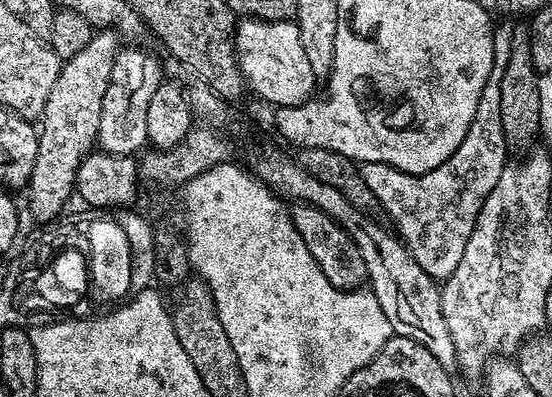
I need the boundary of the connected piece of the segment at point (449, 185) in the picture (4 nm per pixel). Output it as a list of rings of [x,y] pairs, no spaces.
[[[499,25],[494,32],[494,59],[488,84],[480,92],[476,116],[456,152],[436,168],[423,174],[406,174],[383,162],[364,162],[360,169],[364,184],[372,188],[379,207],[394,217],[393,229],[412,252],[416,264],[436,280],[445,280],[456,272],[468,236],[478,219],[488,192],[496,188],[500,172],[508,164],[508,151],[504,140],[504,124],[500,124],[500,79],[508,68],[508,52],[512,52],[514,26]]]

